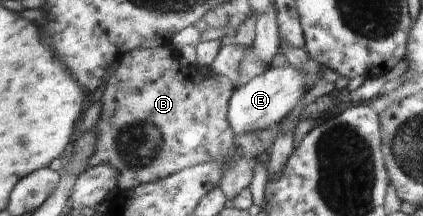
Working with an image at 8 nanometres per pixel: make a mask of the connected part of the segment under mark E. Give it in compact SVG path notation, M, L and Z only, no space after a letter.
M312 58L299 71L292 65L269 68L260 76L249 80L245 85L236 88L230 97L227 108L227 119L235 135L242 136L253 132L265 131L270 127L280 124L281 119L288 116L292 109L300 102L311 80L321 77L321 65Z

